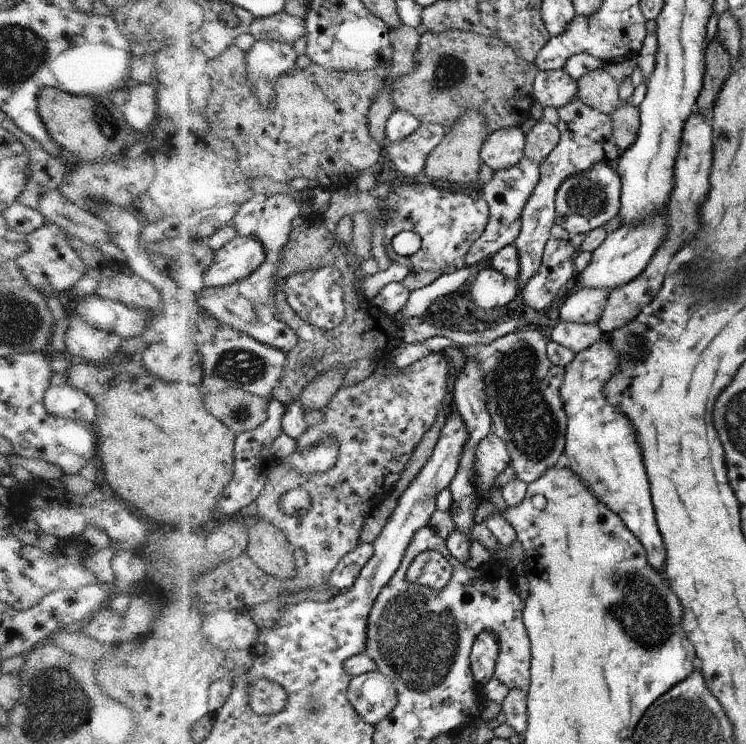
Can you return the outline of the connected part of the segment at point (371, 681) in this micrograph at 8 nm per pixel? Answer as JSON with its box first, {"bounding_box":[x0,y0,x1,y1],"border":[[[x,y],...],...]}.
{"bounding_box":[349,670,399,726],"border":[[[379,670],[356,676],[349,696],[359,715],[374,726],[389,718],[399,704],[397,685]]]}

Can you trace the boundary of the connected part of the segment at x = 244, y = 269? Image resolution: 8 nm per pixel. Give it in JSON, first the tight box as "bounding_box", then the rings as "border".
{"bounding_box":[204,235,267,290],"border":[[[239,235],[216,254],[215,264],[204,276],[204,284],[220,290],[248,279],[267,260],[264,242],[248,235]]]}

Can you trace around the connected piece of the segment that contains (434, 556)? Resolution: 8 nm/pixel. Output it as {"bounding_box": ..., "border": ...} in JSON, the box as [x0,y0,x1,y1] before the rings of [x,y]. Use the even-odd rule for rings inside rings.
{"bounding_box":[407,551,453,593],"border":[[[425,551],[415,559],[407,580],[428,586],[434,593],[440,593],[450,583],[453,573],[452,562],[440,552]]]}

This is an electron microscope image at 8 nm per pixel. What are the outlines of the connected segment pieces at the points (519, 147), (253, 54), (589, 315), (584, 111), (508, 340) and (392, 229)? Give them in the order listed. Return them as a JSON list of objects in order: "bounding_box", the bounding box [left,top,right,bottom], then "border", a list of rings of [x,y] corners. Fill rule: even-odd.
[{"bounding_box":[482,127,525,172],"border":[[[520,127],[501,129],[483,143],[482,163],[495,172],[502,171],[519,163],[525,151],[525,135]]]},{"bounding_box":[247,41,296,108],"border":[[[258,41],[247,54],[249,74],[254,93],[262,105],[274,108],[276,92],[272,88],[275,78],[296,68],[296,50],[289,43]]]},{"bounding_box":[560,287,610,324],"border":[[[583,287],[572,294],[560,308],[561,321],[572,323],[598,324],[606,311],[610,289]]]},{"bounding_box":[513,96,622,292],"border":[[[578,96],[565,106],[558,107],[557,114],[559,122],[555,126],[559,131],[559,142],[540,164],[538,185],[525,203],[521,213],[519,236],[513,243],[519,252],[519,276],[516,282],[520,292],[541,268],[543,249],[547,241],[551,239],[550,229],[555,224],[555,196],[564,180],[580,172],[590,171],[600,163],[616,165],[622,156],[622,150],[614,140],[614,124],[611,121],[611,114],[592,109],[580,101]]]},{"bounding_box":[392,330,567,484],"border":[[[534,330],[532,334],[508,334],[488,346],[464,346],[449,338],[435,336],[422,343],[406,343],[400,354],[397,355],[397,350],[394,350],[392,355],[394,366],[404,369],[430,354],[441,353],[446,347],[456,346],[464,353],[468,361],[477,361],[478,367],[483,373],[483,390],[487,394],[485,396],[487,410],[491,414],[491,433],[504,442],[509,453],[509,465],[516,472],[517,479],[528,484],[538,481],[549,469],[562,463],[565,452],[567,415],[560,395],[560,388],[565,380],[565,368],[554,364],[546,356],[546,344],[548,342],[544,340],[544,336],[538,330]]]},{"bounding_box":[385,179,490,273],"border":[[[425,179],[420,182],[400,182],[400,186],[395,185],[388,196],[386,207],[390,207],[395,214],[389,219],[386,226],[385,245],[393,261],[400,262],[413,270],[438,270],[442,268],[444,273],[452,273],[458,268],[467,266],[465,264],[466,255],[470,247],[487,229],[490,222],[490,206],[484,201],[480,194],[476,198],[466,196],[466,194],[446,192],[444,188],[437,188]],[[405,231],[413,231],[424,238],[422,253],[413,256],[401,256],[396,254],[393,243],[398,234]]]}]

